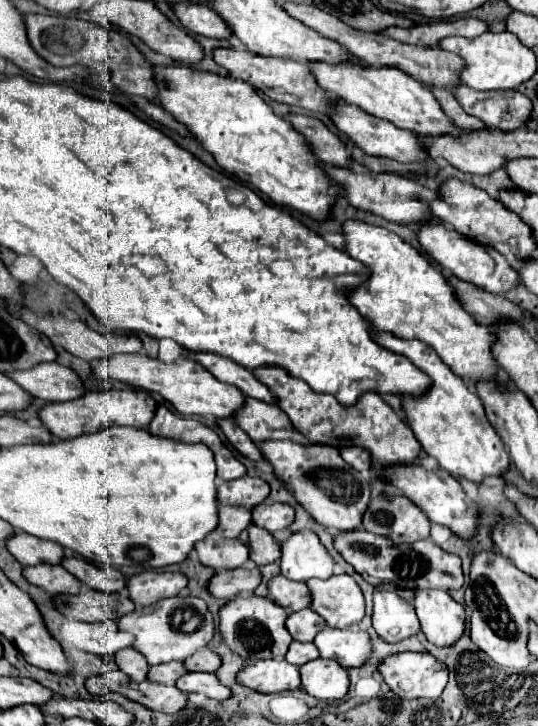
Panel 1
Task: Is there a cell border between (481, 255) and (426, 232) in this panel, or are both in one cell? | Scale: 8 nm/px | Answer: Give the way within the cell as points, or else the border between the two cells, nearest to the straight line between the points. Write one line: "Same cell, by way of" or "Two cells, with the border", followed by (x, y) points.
Same cell, by way of (455, 251), (443, 240)

